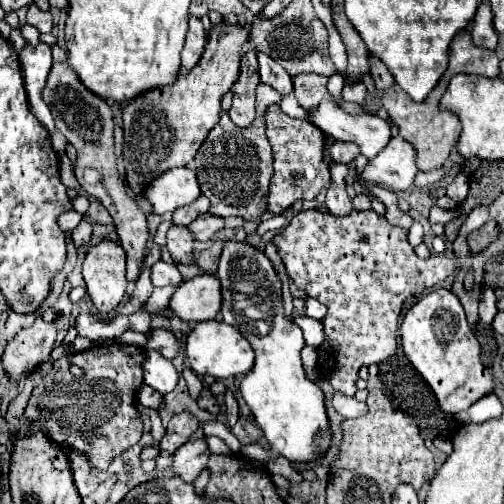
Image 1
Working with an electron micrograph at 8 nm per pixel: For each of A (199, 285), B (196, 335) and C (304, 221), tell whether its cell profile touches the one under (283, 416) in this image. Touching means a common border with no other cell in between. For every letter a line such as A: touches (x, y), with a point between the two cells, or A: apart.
A: touches (220, 292)
B: touches (247, 340)
C: touches (322, 333)

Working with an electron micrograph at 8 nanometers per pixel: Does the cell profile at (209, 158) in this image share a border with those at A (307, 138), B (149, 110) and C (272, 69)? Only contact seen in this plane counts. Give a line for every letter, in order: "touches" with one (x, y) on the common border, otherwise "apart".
A: touches (271, 152)
B: touches (206, 137)
C: touches (272, 87)

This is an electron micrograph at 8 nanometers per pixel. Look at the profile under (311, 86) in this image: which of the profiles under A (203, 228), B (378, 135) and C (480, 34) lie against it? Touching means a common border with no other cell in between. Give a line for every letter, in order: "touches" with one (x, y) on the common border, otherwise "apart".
A: apart
B: touches (319, 103)
C: apart

